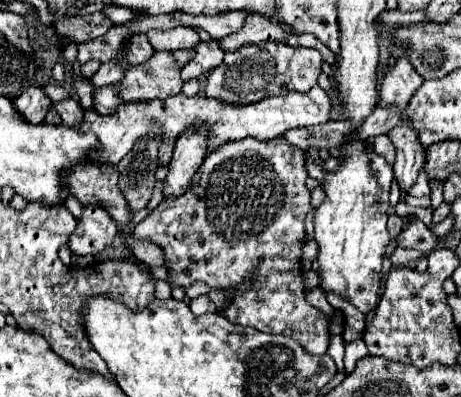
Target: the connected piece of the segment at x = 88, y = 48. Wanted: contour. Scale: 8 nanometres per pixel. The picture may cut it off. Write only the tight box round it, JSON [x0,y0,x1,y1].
[78,38,116,63]

